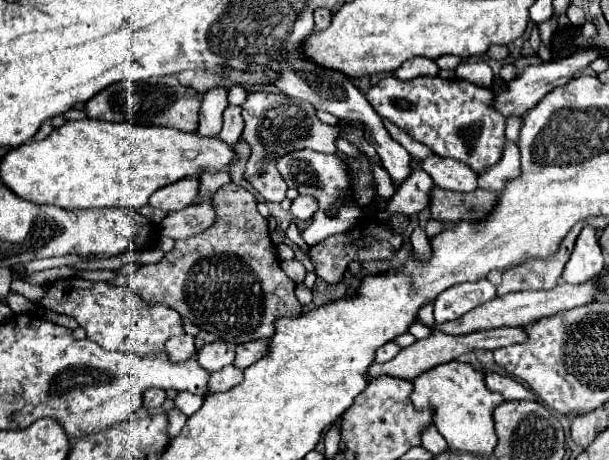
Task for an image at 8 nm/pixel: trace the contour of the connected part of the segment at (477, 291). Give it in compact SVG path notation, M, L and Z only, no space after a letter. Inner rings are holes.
M487 279L453 285L435 299L435 323L455 321L457 317L463 317L477 305L491 301L493 297L495 297L495 285Z

